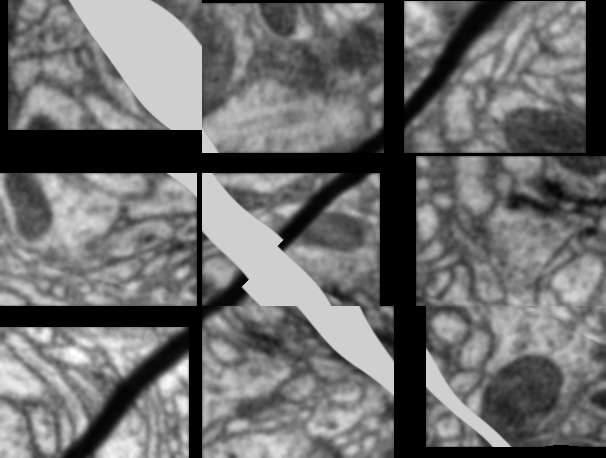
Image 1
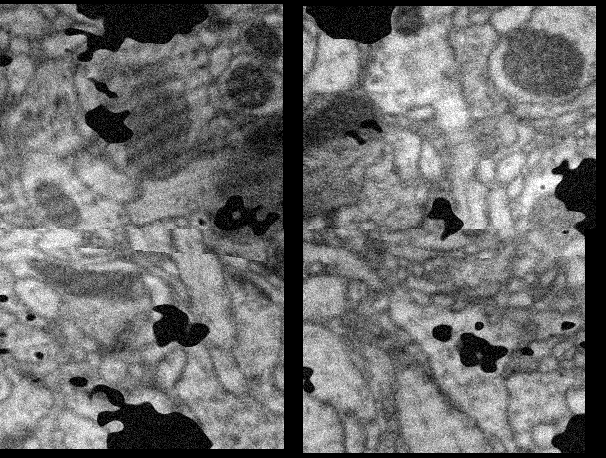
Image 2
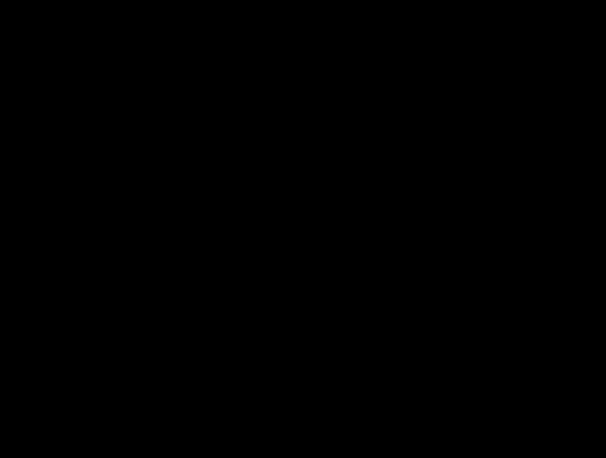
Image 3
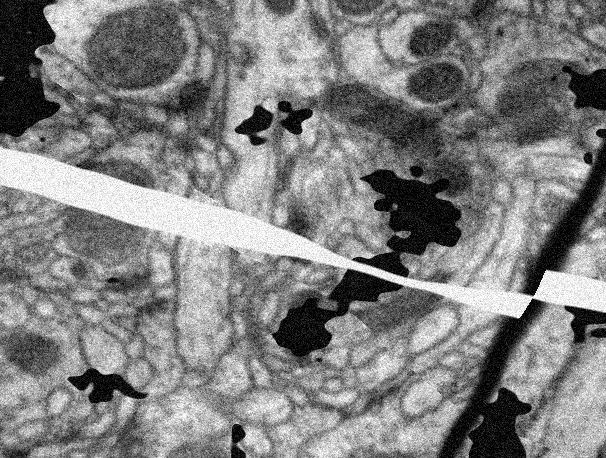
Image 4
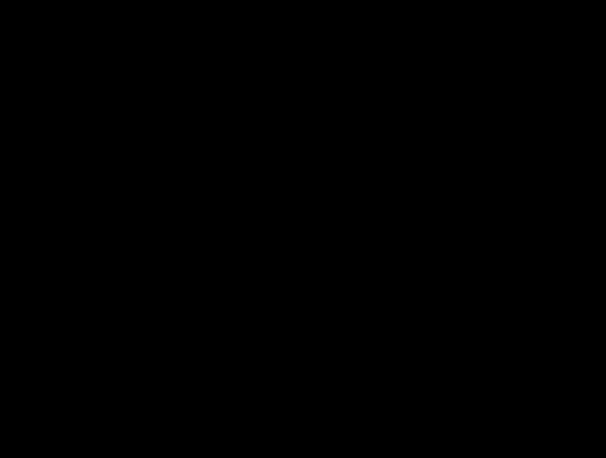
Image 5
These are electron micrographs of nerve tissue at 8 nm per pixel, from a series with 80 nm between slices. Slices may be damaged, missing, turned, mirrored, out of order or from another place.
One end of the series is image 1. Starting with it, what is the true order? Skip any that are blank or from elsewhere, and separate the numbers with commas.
1, 2, 4

